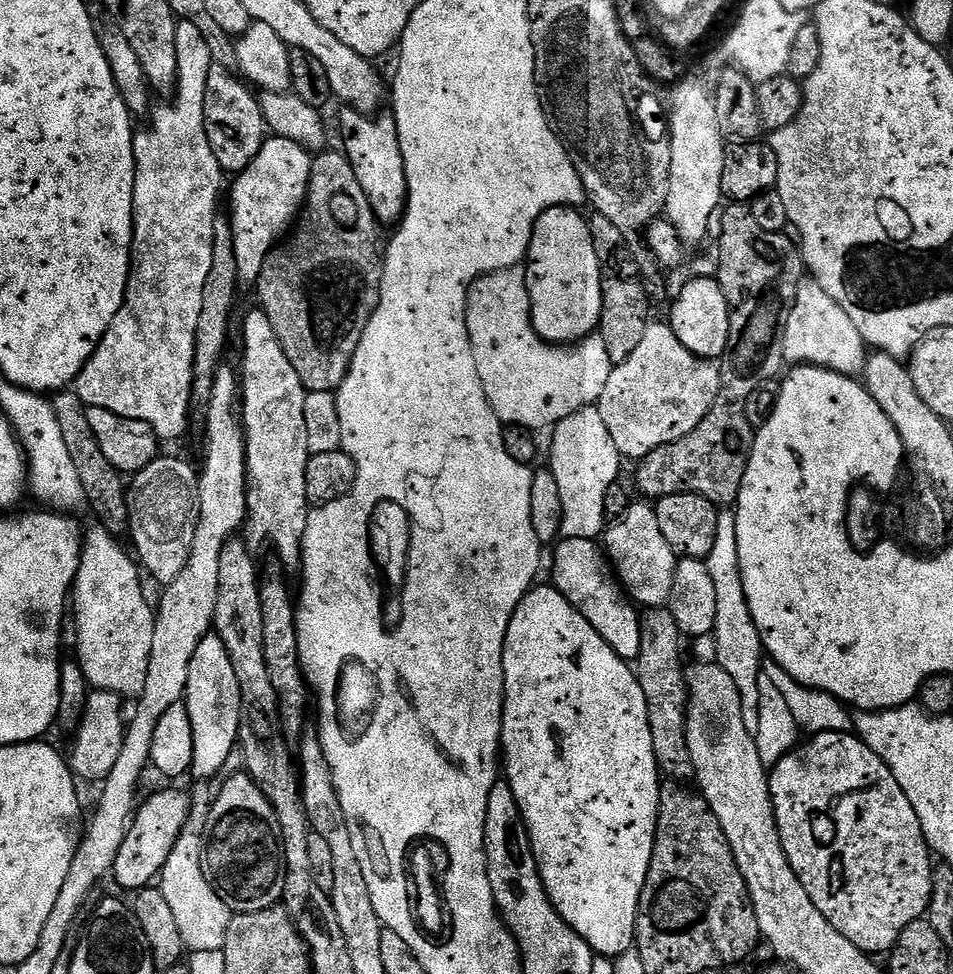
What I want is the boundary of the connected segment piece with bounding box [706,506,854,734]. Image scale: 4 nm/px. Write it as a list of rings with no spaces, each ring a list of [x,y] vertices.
[[[731,507],[720,508],[718,535],[714,537],[714,546],[706,563],[710,570],[710,579],[714,581],[714,598],[718,602],[714,660],[722,670],[726,670],[726,674],[730,674],[734,686],[738,686],[738,698],[742,698],[742,719],[746,722],[746,730],[753,734],[758,730],[758,678],[763,674],[766,678],[770,678],[770,682],[774,682],[776,689],[786,697],[786,703],[794,713],[794,722],[798,722],[801,733],[852,732],[854,716],[845,705],[835,700],[828,692],[820,692],[816,688],[807,688],[794,682],[794,678],[790,678],[790,674],[786,674],[786,670],[782,670],[778,662],[766,659],[764,641],[760,639],[758,626],[754,626],[754,618],[746,602],[746,590],[742,586],[742,570],[738,562],[736,514]]]

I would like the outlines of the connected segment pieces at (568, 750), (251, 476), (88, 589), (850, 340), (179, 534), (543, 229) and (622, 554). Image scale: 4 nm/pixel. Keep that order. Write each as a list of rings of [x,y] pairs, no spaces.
[[[541,586],[533,587],[532,591],[525,594],[522,598],[522,602],[516,607],[514,614],[510,618],[510,626],[506,630],[506,638],[504,639],[504,725],[502,726],[502,734],[500,735],[502,745],[502,772],[503,775],[504,772],[508,775],[505,776],[506,782],[510,786],[510,790],[514,790],[514,798],[520,807],[520,817],[522,817],[524,824],[528,827],[528,837],[532,843],[532,853],[536,859],[536,865],[540,871],[544,889],[556,908],[556,912],[592,947],[593,953],[599,954],[604,958],[617,958],[628,948],[633,947],[636,938],[636,915],[638,914],[638,906],[640,905],[640,895],[642,894],[644,883],[646,882],[646,874],[650,870],[652,851],[654,850],[654,842],[656,841],[656,823],[660,817],[660,785],[662,783],[662,773],[654,758],[654,738],[650,734],[650,718],[648,717],[648,707],[646,706],[646,694],[642,694],[642,686],[638,682],[633,665],[629,663],[629,661],[623,660],[621,656],[606,643],[602,638],[602,634],[598,634],[598,630],[594,626],[590,626],[590,622],[586,622],[586,618],[582,618],[580,611],[565,598],[555,586],[547,586],[548,588],[540,587]]]
[[[255,310],[244,320],[244,376],[242,372],[242,423],[244,426],[244,445],[248,448],[248,518],[247,527],[252,527],[252,532],[256,536],[265,536],[270,543],[276,547],[276,552],[280,555],[280,560],[286,567],[292,570],[299,569],[300,557],[304,551],[304,531],[306,530],[306,522],[310,505],[308,495],[306,494],[306,466],[308,458],[312,455],[309,445],[309,439],[306,434],[305,419],[305,403],[308,392],[302,386],[302,378],[298,378],[298,370],[294,370],[293,363],[290,358],[286,358],[286,350],[282,350],[282,342],[278,338],[278,334],[274,332],[274,326],[270,322],[270,318],[266,316],[264,311]]]
[[[96,526],[92,533],[82,540],[80,569],[74,585],[74,608],[76,604],[76,640],[80,643],[78,663],[84,676],[93,689],[113,692],[121,698],[139,698],[144,693],[146,676],[152,667],[152,647],[156,633],[156,612],[154,604],[148,601],[144,593],[144,584],[140,581],[142,568],[130,555],[129,549],[120,545],[107,529]]]
[[[808,278],[800,283],[790,310],[790,322],[786,322],[785,361],[792,366],[829,368],[831,372],[856,378],[863,373],[869,355],[858,326],[850,322],[850,314],[846,314],[816,280]]]
[[[161,454],[150,466],[135,473],[130,480],[130,491],[127,493],[129,529],[132,536],[131,547],[136,547],[135,555],[142,565],[143,571],[148,572],[160,583],[160,586],[173,584],[188,565],[188,559],[194,546],[196,527],[200,521],[200,478],[197,469],[191,468],[184,460],[176,456]]]
[[[576,206],[546,210],[542,214],[542,218],[538,218],[538,222],[534,222],[534,234],[530,238],[523,274],[530,294],[532,325],[547,344],[567,346],[580,343],[599,329],[604,310],[600,259],[594,250],[594,238],[589,217],[587,215],[584,217],[580,211],[581,209]]]
[[[648,502],[633,503],[624,515],[607,525],[602,547],[615,571],[616,579],[637,605],[645,609],[663,608],[674,586],[677,555],[658,527],[655,507]]]

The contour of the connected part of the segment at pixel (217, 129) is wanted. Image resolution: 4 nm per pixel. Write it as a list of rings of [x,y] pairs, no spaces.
[[[213,64],[206,78],[204,113],[210,146],[218,158],[221,168],[228,174],[239,174],[254,162],[266,139],[264,115],[255,91],[248,92],[249,85],[235,71]]]

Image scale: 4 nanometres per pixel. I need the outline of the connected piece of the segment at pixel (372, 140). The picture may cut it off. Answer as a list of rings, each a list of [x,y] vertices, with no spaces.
[[[347,106],[339,110],[340,128],[344,131],[343,154],[350,166],[354,166],[354,174],[362,185],[377,221],[381,225],[395,225],[404,215],[404,207],[408,204],[406,162],[402,162],[402,146],[396,129],[396,117],[388,110],[379,114],[359,112],[357,108]]]

